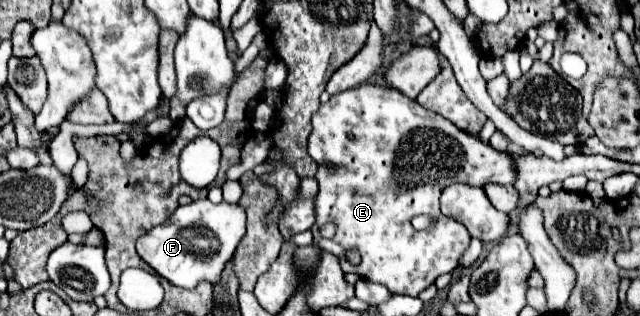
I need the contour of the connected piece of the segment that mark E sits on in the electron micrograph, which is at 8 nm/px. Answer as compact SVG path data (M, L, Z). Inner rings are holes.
M362 84L358 88L344 90L332 96L326 104L320 104L320 108L312 114L308 154L314 162L318 162L316 180L320 184L316 196L316 222L310 228L314 234L314 242L324 252L338 256L344 272L354 272L368 282L382 284L392 294L418 296L424 288L434 284L440 274L452 272L460 264L460 258L470 244L468 230L440 212L438 198L442 188L446 188L450 182L464 182L470 186L484 186L490 182L516 182L516 168L512 166L510 154L492 150L476 136L462 132L446 118L440 118L440 114L424 110L416 100L404 96L388 84ZM326 162L340 168L336 172L328 172L324 168ZM420 214L432 218L430 230L418 232L412 228L410 220ZM328 222L336 222L336 236L330 240L320 236L320 226ZM350 246L360 250L362 264L348 264L348 260L344 258L344 250Z

